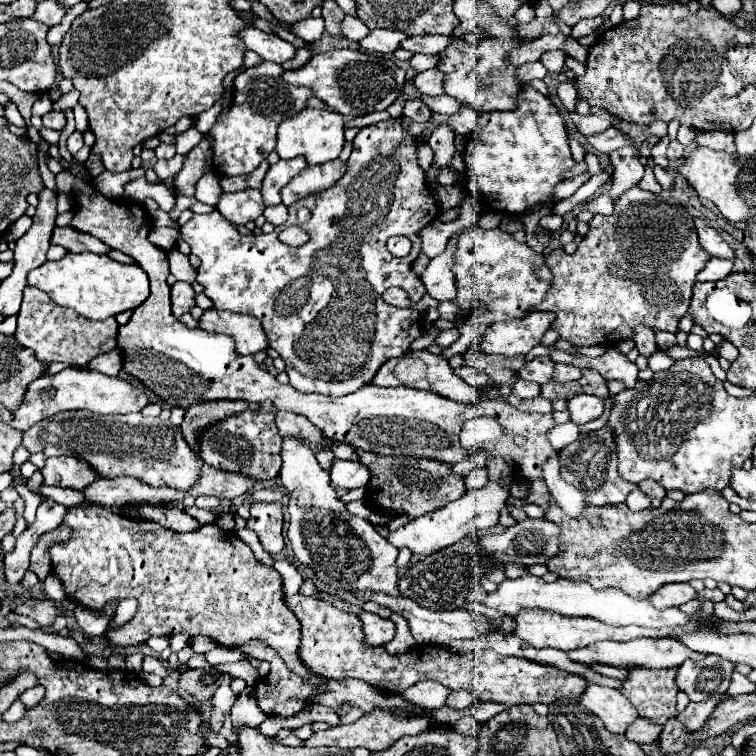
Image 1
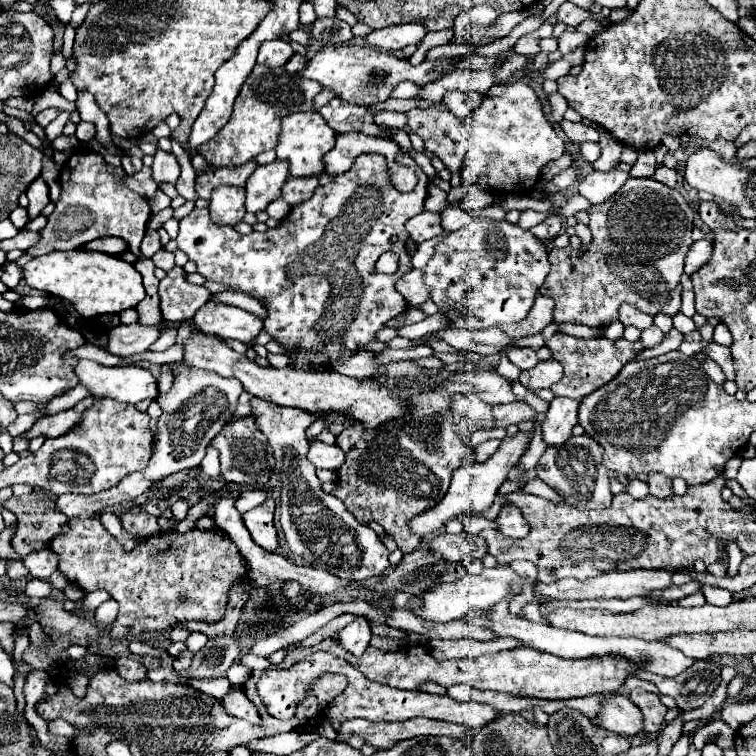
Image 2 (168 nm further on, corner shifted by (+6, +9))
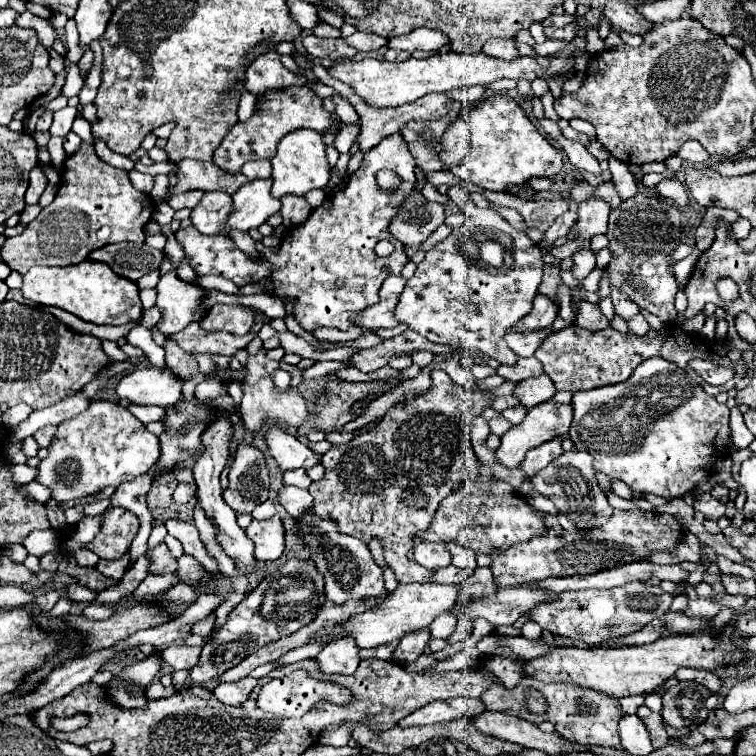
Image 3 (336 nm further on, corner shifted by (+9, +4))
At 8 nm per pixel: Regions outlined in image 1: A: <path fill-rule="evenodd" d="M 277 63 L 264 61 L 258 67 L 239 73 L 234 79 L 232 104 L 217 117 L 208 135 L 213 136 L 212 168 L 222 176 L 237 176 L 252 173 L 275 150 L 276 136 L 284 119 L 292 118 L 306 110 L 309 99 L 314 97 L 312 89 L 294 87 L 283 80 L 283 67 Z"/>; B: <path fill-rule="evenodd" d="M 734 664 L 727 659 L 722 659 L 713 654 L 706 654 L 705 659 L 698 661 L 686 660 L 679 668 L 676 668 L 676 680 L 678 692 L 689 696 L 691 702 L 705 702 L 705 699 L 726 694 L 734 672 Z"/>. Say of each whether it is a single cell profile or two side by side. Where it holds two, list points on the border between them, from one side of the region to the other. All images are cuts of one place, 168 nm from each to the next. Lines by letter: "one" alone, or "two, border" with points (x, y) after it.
A: one
B: one

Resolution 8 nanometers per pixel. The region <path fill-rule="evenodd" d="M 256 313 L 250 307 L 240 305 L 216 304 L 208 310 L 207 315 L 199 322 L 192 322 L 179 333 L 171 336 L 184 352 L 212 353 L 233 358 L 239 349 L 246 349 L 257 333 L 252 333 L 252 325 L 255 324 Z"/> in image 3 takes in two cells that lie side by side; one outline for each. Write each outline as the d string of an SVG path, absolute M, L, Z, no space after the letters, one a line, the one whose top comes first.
M216 304L199 322L206 331L225 331L241 336L252 329L255 321L256 313L249 306Z
M192 322L179 333L171 336L184 352L212 353L233 358L239 349L246 349L248 343L257 336L249 331L245 335L237 336L225 331L206 331L200 322Z

